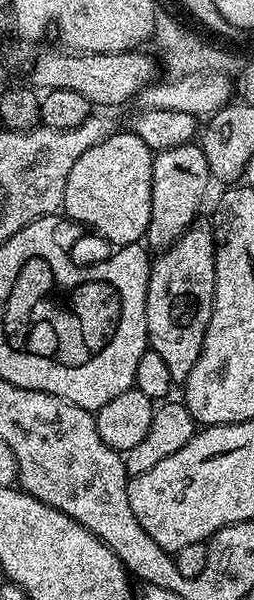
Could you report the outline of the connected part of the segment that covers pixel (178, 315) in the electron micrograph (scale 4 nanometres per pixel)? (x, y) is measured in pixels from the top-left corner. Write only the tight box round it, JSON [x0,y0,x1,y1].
[146,222,216,385]

